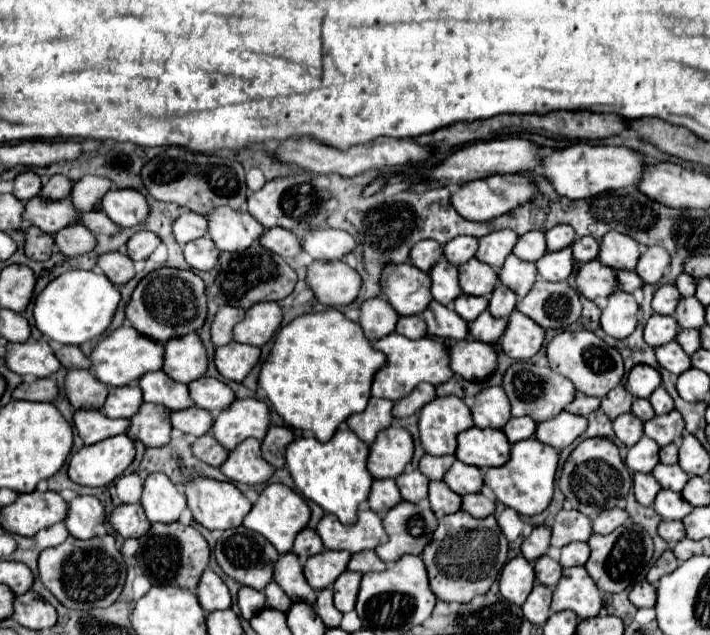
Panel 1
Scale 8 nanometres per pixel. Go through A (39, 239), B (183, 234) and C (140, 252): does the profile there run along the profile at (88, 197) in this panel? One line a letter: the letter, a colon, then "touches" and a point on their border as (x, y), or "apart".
A: apart
B: apart
C: apart

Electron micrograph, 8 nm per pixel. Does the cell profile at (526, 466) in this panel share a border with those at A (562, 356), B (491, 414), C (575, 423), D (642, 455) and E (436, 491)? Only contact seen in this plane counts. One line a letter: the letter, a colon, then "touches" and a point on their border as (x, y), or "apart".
A: apart
B: apart
C: touches (546, 444)
D: apart
E: apart

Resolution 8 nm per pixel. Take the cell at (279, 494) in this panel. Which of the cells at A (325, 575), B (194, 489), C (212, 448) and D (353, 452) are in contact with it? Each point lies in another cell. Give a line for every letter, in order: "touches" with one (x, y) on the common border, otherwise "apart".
A: apart
B: touches (248, 512)
C: apart
D: touches (300, 493)

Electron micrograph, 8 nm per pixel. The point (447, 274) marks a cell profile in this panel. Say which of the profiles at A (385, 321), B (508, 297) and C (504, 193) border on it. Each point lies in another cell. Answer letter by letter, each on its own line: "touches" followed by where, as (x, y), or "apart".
A: apart
B: apart
C: apart

